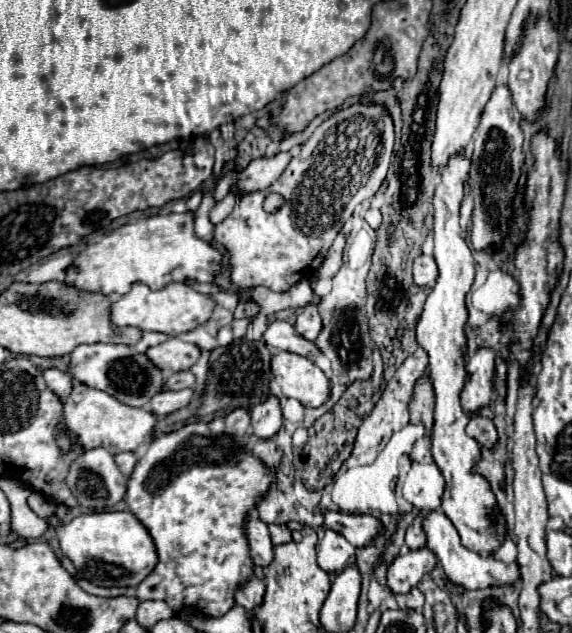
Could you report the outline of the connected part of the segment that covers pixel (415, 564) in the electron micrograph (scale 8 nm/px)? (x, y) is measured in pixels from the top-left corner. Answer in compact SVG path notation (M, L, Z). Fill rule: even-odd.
M427 547L399 555L389 565L387 585L391 587L393 593L409 593L409 589L423 579L423 573L431 573L435 565L437 557Z

